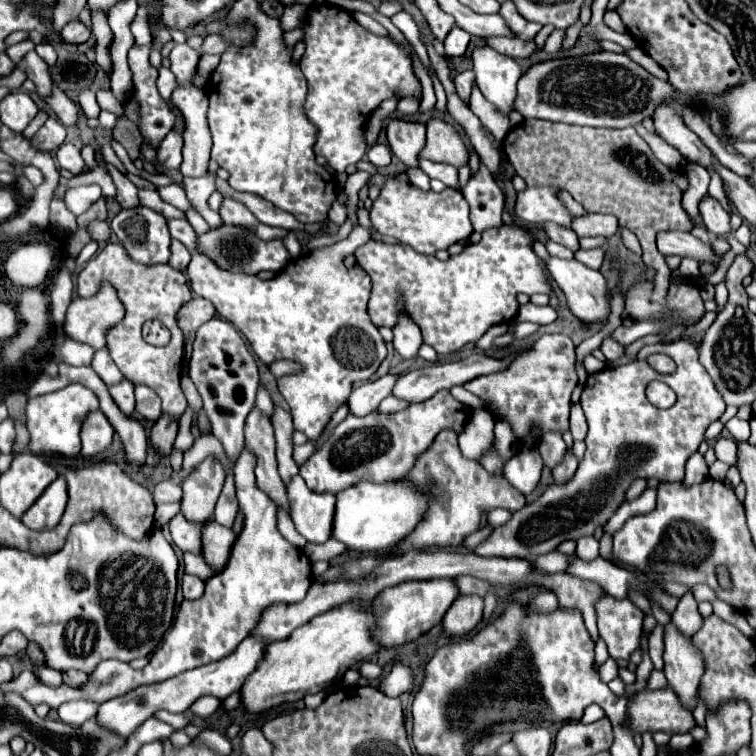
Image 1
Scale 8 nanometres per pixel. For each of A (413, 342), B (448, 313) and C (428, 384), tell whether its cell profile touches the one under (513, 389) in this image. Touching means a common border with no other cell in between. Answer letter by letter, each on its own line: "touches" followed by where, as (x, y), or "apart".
A: apart
B: apart
C: touches (489, 373)

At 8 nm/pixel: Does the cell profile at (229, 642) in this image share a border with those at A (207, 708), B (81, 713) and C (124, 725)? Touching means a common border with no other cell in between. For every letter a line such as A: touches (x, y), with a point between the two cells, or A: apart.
A: apart
B: touches (78, 699)
C: touches (178, 674)

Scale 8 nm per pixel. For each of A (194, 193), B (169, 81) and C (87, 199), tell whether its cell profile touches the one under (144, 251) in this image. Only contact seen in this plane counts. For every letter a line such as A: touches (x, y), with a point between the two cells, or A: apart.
A: apart
B: apart
C: apart

